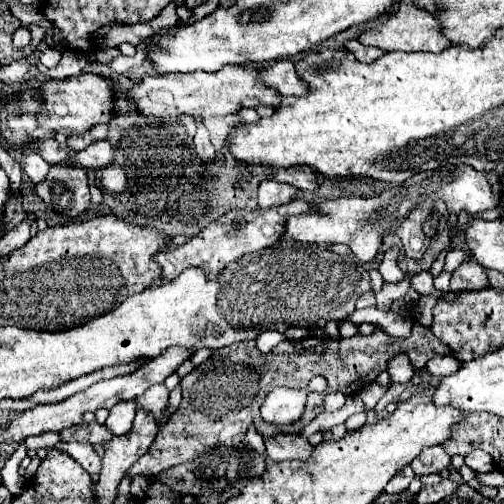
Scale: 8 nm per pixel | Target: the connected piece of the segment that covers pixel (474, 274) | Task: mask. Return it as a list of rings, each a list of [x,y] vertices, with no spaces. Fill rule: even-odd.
[[[468,253],[468,261],[464,261],[464,263],[452,273],[450,291],[480,291],[482,287],[490,287],[486,269],[476,263],[474,255]]]

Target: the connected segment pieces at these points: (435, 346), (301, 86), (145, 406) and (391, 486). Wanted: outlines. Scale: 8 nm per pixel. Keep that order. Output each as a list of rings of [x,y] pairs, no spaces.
[[[414,323],[410,337],[402,339],[400,351],[410,357],[410,363],[414,367],[424,367],[430,357],[448,353],[448,347],[444,343],[438,343],[438,339],[436,339],[429,327]]]
[[[286,59],[264,65],[262,81],[266,85],[276,87],[284,97],[310,95],[310,87],[306,87],[306,83],[302,83],[302,77],[298,77],[298,71],[294,69],[294,65]]]
[[[162,383],[156,385],[156,389],[146,391],[146,395],[142,395],[142,399],[136,399],[136,407],[150,413],[156,419],[162,417],[166,403],[168,403],[168,389]]]
[[[408,465],[408,467],[404,467],[402,471],[398,471],[398,473],[388,481],[386,493],[388,493],[390,497],[400,497],[402,493],[406,493],[408,485],[412,483],[412,479],[414,479],[414,471],[412,471],[412,467]]]

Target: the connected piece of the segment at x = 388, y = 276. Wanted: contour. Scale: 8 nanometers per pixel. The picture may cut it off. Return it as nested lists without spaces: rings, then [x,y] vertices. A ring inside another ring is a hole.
[[[388,249],[384,253],[384,259],[378,269],[380,269],[384,281],[390,281],[390,283],[396,283],[404,277],[404,271],[398,267],[398,251],[396,249]]]

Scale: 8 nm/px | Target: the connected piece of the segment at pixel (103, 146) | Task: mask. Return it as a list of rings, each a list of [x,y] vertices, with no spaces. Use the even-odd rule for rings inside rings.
[[[104,139],[104,141],[96,141],[90,147],[86,147],[84,151],[80,151],[74,159],[70,159],[68,163],[74,167],[82,167],[82,169],[104,169],[108,165],[112,165],[114,161],[114,153],[116,149]]]

